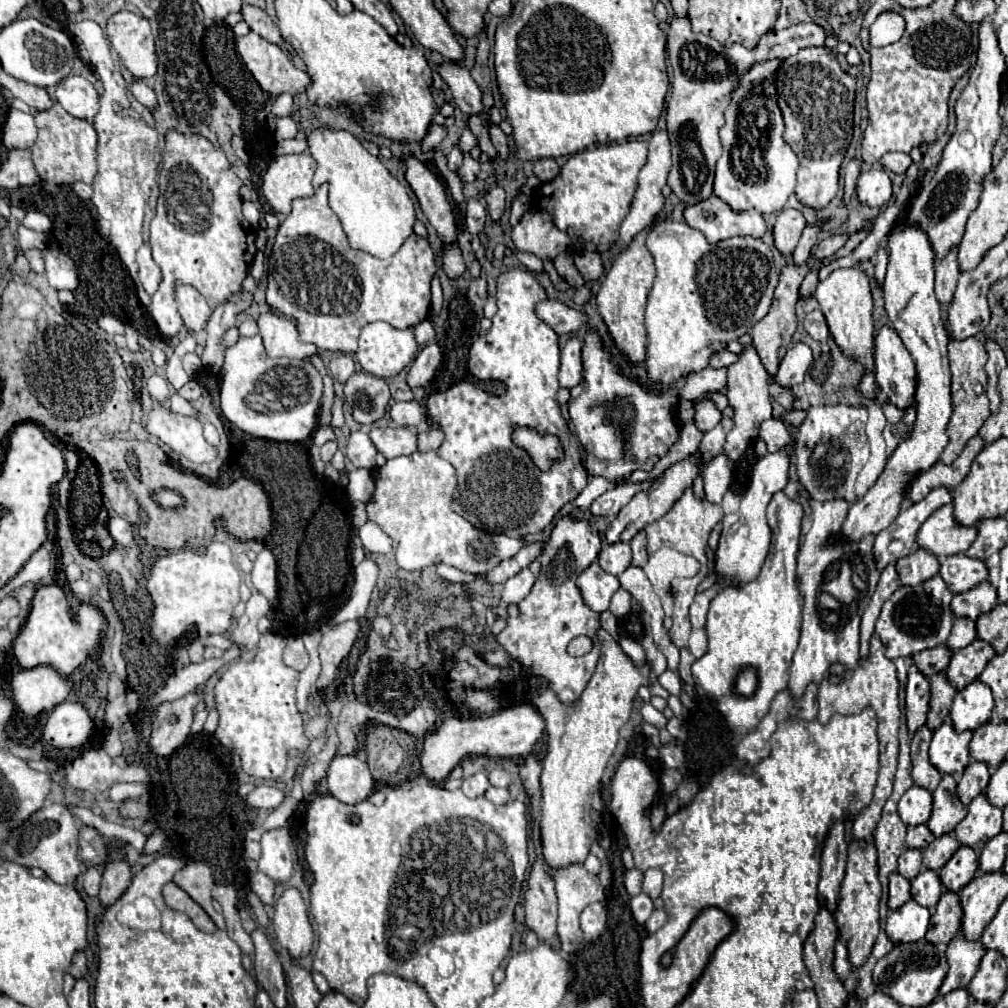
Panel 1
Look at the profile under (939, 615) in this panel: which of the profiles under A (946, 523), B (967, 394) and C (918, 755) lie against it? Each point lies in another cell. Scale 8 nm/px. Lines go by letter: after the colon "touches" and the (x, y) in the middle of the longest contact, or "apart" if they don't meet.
A: apart
B: apart
C: apart

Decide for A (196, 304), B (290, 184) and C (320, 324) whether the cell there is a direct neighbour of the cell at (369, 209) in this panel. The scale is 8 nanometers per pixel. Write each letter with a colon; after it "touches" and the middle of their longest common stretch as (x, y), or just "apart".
A: apart
B: touches (315, 169)
C: touches (345, 233)

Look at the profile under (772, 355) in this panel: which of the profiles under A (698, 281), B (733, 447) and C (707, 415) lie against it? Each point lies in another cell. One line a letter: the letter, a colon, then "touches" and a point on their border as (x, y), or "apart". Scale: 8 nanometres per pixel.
A: touches (770, 304)
B: touches (760, 360)
C: apart

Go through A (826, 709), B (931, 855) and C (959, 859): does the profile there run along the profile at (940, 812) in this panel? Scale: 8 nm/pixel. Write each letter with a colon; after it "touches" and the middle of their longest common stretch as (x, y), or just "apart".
A: apart
B: touches (943, 834)
C: apart

